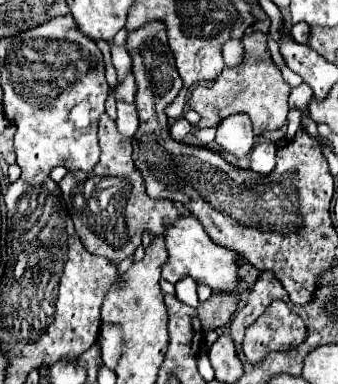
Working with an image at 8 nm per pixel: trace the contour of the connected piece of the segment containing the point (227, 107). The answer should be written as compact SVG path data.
M259 31L243 37L245 43L245 63L237 69L229 69L227 75L219 75L211 87L197 87L189 97L189 107L201 115L197 129L213 127L221 123L231 113L247 113L253 123L255 135L267 129L281 129L287 121L289 105L287 97L291 87L281 77L279 67L273 63L271 53L267 49L268 36Z

